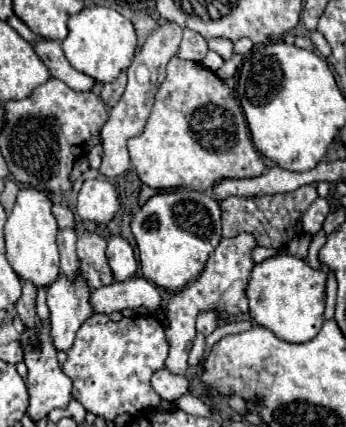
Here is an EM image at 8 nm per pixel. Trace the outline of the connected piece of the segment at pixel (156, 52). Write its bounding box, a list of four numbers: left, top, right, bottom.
[100,23,182,177]

